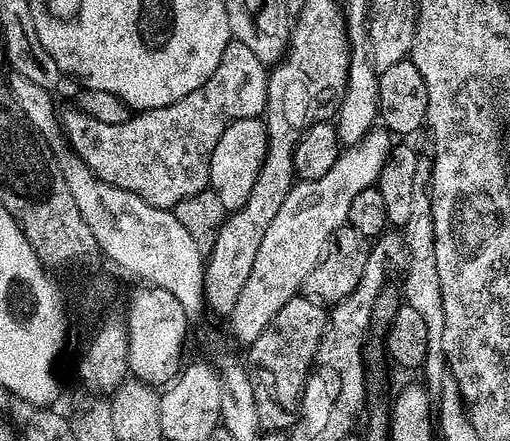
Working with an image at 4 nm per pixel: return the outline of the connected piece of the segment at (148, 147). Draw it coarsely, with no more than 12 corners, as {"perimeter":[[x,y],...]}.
{"perimeter":[[232,41],[185,99],[61,124],[105,183],[174,210],[208,188],[217,139],[266,107],[268,70]]}

